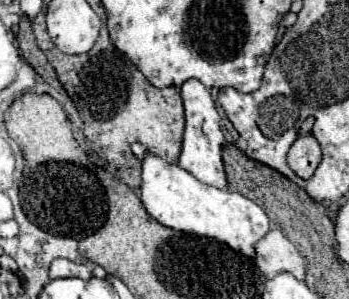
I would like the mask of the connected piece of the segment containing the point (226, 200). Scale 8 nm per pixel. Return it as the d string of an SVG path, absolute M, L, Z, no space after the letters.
M135 143L131 149L143 161L143 185L139 189L139 197L153 219L175 231L217 239L251 259L255 257L255 243L271 231L271 221L257 203L249 201L241 193L215 189L197 181L189 171L175 163L167 163L157 155L151 155L139 143Z

